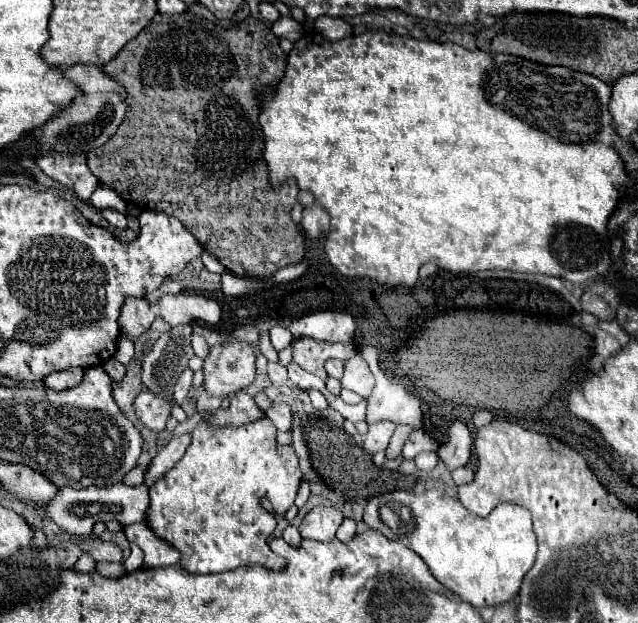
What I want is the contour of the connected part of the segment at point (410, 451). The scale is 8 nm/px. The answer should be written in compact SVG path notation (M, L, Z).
M419 429L419 431L413 431L409 435L409 439L405 441L403 457L413 459L421 451L437 451L437 449L439 449L439 443L435 439L431 439L423 429Z

